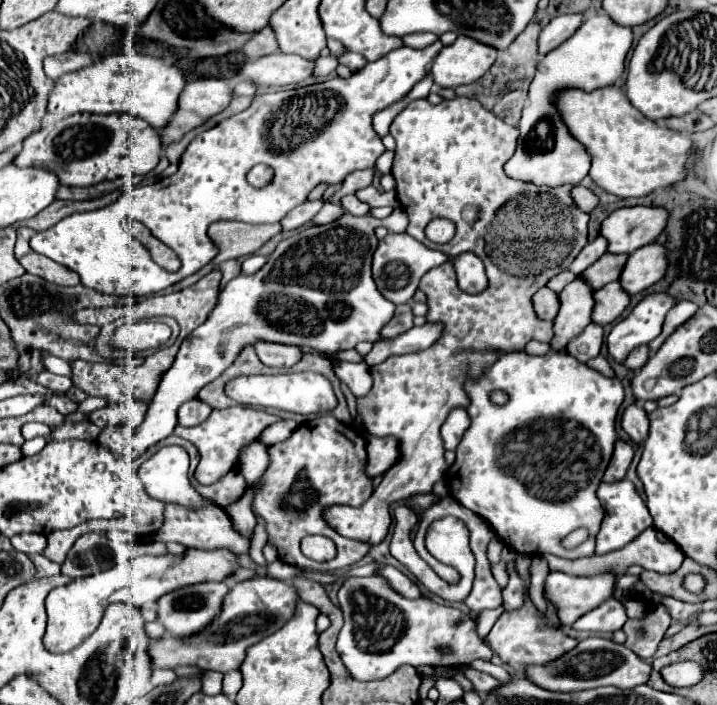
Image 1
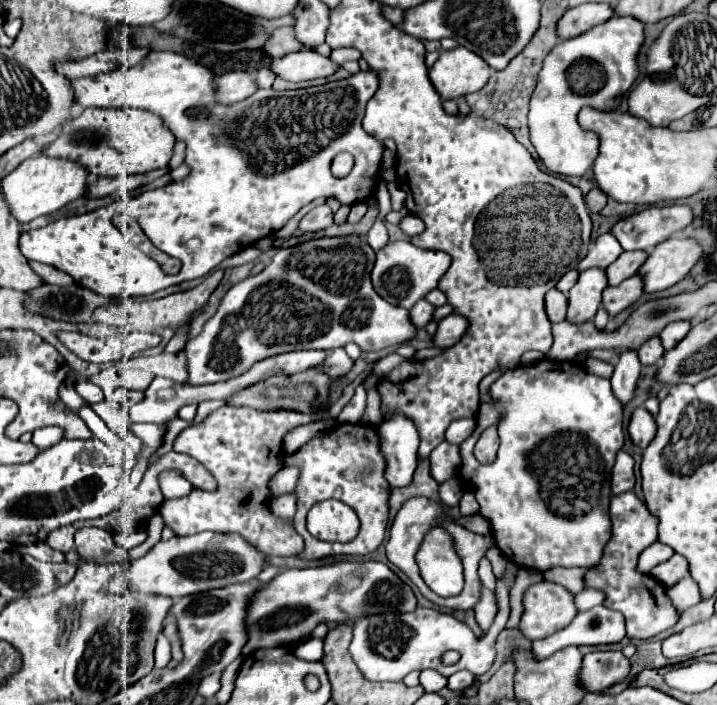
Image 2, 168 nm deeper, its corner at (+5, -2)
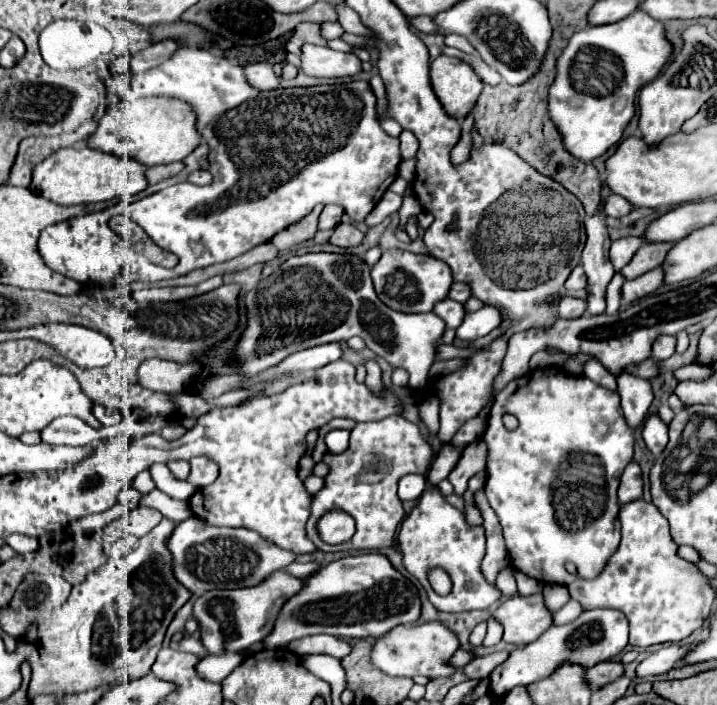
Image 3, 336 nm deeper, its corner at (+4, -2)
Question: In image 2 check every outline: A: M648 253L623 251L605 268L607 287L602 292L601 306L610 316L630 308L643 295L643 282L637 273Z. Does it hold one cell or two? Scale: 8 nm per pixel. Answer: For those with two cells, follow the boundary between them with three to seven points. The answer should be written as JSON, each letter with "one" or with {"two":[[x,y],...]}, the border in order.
{"A":{"two":[[636,275],[623,279],[615,285],[607,285]]}}

